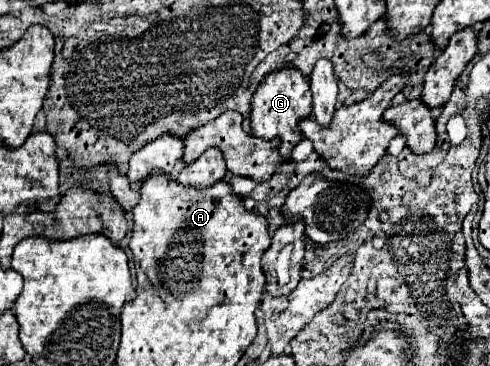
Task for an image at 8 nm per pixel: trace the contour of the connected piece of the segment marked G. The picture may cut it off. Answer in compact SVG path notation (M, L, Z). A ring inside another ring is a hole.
M282 68L278 72L268 74L252 98L252 114L250 114L252 134L264 140L280 138L280 156L284 160L290 160L294 146L302 140L298 122L308 118L310 114L312 114L312 96L308 82L298 70Z

